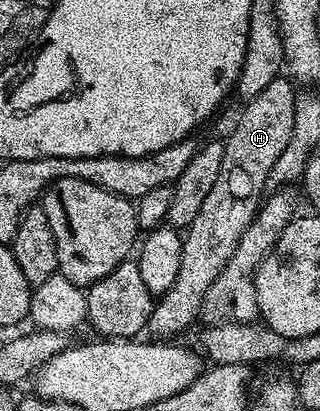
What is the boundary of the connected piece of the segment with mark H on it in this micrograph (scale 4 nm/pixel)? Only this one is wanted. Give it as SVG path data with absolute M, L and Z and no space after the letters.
M278 77L267 85L267 89L263 89L263 93L259 93L259 97L244 104L241 120L234 125L229 139L224 140L225 152L218 180L184 232L175 285L171 285L171 289L167 289L153 304L147 328L148 334L153 334L150 336L173 337L169 335L187 330L196 321L197 315L199 319L205 305L205 294L211 285L215 285L219 273L223 273L227 261L231 261L237 242L261 210L267 195L265 187L270 186L271 169L275 161L279 161L279 153L287 149L295 129L299 91L292 85L288 78Z

